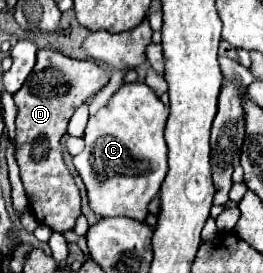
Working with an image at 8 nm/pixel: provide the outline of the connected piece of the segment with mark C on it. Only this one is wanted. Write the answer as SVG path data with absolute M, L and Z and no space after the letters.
M144 82L122 84L108 104L88 120L84 134L86 148L74 156L74 166L86 184L90 208L98 216L146 218L148 204L158 194L168 170L164 142L166 120L168 108Z

